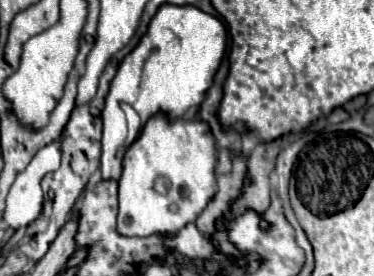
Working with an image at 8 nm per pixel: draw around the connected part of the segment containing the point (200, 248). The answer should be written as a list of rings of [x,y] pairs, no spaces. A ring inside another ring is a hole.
[[[187,224],[177,234],[169,236],[165,244],[169,250],[177,250],[177,252],[185,254],[187,258],[197,258],[197,260],[211,260],[211,256],[215,252],[215,246],[211,244],[211,240],[207,236],[203,236],[195,228],[195,224]]]

